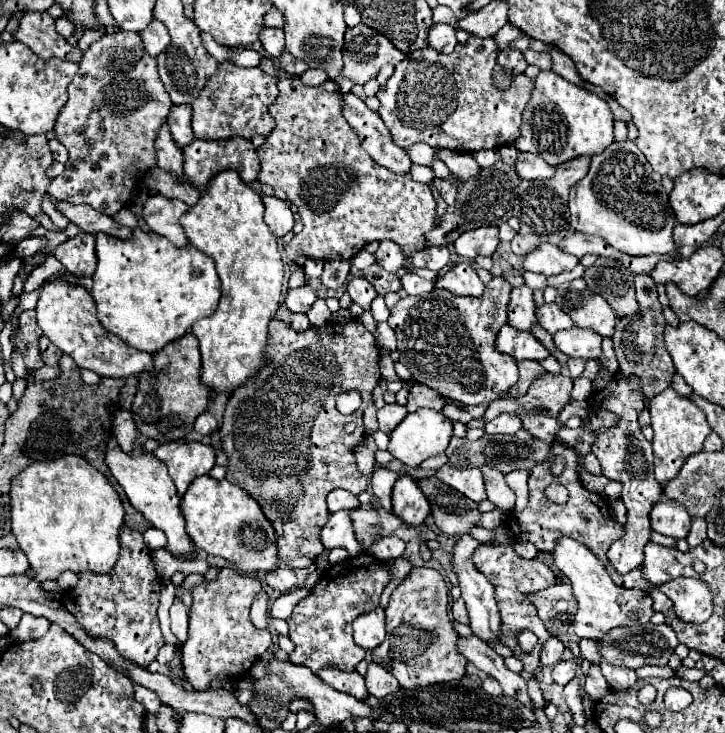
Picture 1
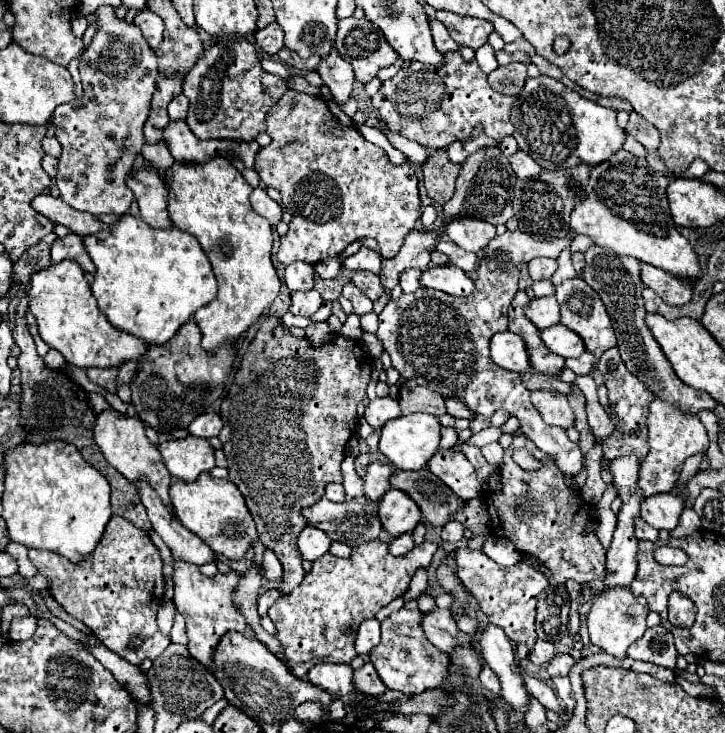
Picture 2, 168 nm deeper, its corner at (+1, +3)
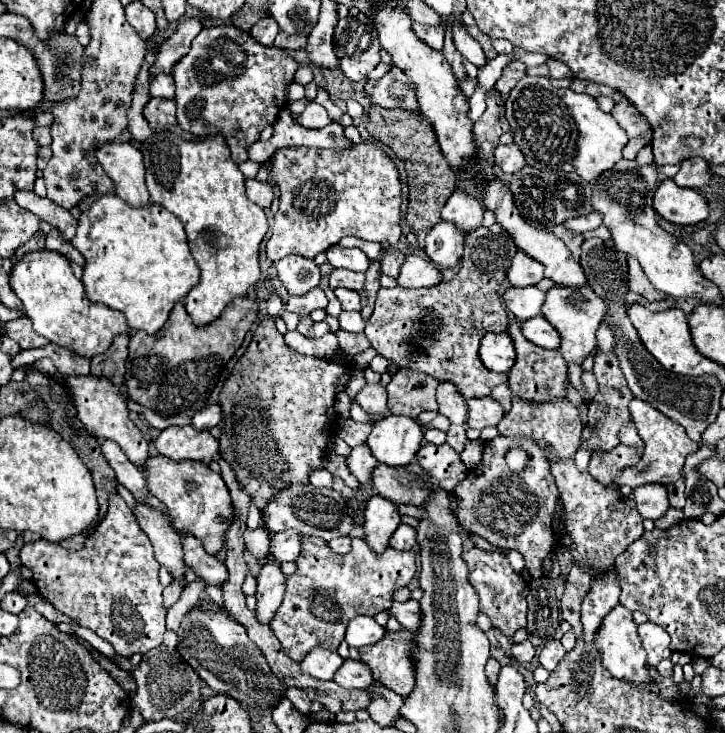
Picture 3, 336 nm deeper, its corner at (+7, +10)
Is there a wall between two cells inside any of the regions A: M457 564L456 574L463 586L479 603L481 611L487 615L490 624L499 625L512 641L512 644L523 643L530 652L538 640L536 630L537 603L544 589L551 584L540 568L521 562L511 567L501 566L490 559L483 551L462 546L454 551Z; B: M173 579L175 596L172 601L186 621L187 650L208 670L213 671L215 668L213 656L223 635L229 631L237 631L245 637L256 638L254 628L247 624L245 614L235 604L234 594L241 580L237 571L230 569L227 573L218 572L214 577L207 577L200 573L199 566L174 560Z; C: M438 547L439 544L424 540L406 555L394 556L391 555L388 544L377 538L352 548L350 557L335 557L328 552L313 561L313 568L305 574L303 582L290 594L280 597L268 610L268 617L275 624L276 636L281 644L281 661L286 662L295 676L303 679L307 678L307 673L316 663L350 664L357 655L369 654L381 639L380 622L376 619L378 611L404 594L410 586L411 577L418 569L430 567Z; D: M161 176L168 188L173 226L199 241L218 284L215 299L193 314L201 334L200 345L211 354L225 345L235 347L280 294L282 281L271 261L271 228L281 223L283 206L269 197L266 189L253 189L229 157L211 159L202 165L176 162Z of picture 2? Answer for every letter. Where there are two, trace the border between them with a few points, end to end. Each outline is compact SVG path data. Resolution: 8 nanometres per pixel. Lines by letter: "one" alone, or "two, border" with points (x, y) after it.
A: one
B: one
C: two, border (375, 618), (367, 618), (358, 625), (353, 643), (354, 650), (358, 654)
D: two, border (254, 190), (249, 195), (249, 202), (252, 208), (261, 214), (272, 226)

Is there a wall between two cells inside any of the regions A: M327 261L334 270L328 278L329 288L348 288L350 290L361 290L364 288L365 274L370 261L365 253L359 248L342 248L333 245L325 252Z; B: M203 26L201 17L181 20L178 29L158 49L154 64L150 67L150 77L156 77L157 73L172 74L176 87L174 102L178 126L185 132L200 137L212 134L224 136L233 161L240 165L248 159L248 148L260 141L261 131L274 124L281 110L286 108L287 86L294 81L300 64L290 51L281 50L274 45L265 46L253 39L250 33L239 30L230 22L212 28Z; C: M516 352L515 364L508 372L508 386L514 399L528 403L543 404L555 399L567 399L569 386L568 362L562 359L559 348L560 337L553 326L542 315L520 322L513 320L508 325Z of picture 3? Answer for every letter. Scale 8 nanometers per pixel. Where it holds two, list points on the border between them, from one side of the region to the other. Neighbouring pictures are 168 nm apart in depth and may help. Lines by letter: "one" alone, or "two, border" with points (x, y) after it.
A: two, border (334, 269), (344, 268), (363, 273)
B: two, border (203, 27), (193, 38), (187, 53), (172, 67), (172, 73)
C: two, border (520, 322), (520, 331), (531, 342), (541, 347), (556, 349)

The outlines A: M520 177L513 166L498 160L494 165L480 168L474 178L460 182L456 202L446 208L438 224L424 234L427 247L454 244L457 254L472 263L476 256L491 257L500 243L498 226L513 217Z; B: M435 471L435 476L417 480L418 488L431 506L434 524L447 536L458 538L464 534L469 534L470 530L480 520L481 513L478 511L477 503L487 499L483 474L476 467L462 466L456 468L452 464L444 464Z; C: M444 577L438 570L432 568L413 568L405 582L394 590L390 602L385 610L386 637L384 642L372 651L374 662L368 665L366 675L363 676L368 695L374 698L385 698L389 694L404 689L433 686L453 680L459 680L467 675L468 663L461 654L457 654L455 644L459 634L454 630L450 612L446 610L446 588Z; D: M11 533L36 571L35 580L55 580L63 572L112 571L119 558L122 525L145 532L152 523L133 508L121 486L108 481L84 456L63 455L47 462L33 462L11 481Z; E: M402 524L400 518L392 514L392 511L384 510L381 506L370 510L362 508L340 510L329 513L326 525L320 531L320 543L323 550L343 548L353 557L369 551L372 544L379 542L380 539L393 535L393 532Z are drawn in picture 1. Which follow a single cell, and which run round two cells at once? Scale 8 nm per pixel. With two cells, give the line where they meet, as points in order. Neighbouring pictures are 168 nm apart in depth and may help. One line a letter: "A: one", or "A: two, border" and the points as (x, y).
A: two, border (497, 227), (488, 225), (468, 229), (453, 243)
B: two, border (435, 477), (456, 490), (477, 502)
C: two, border (374, 663), (382, 665), (396, 680), (399, 688)
D: two, border (116, 485), (114, 488), (123, 507), (124, 524)
E: two, border (349, 510), (348, 516), (351, 519), (352, 532), (363, 551)

